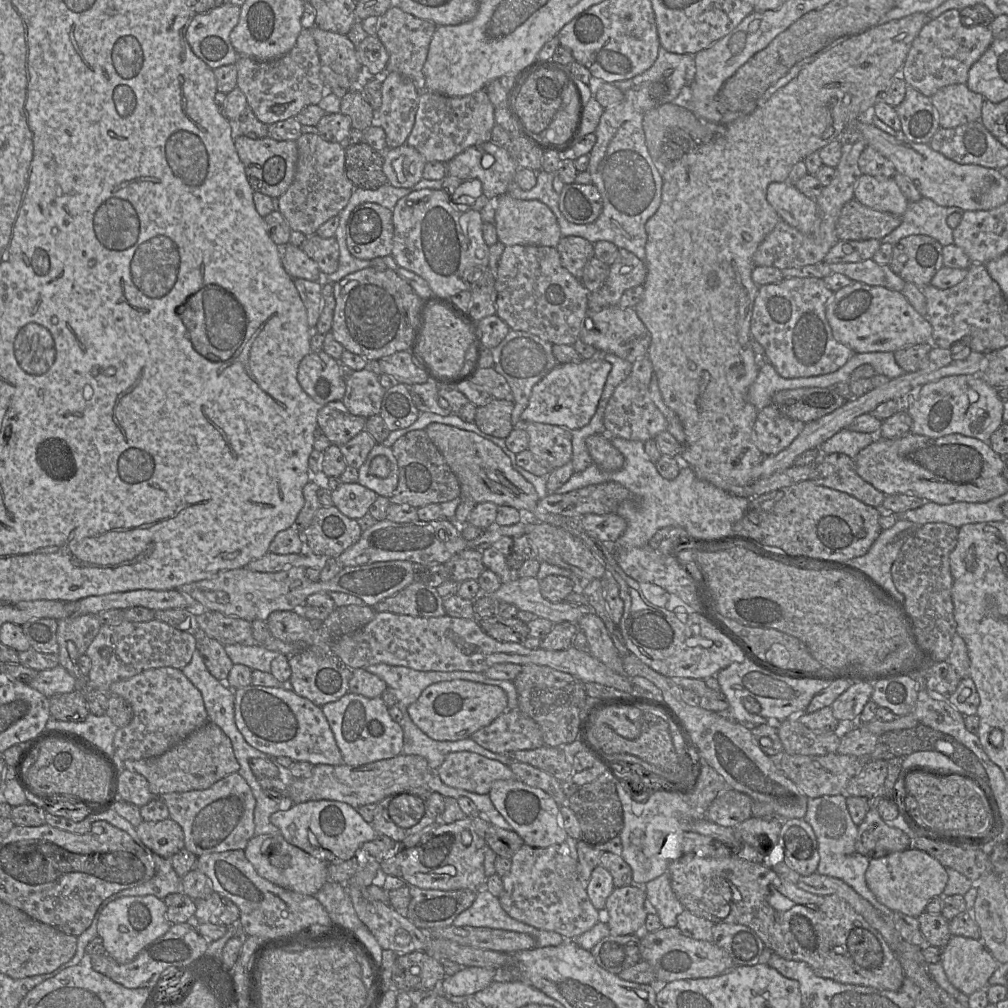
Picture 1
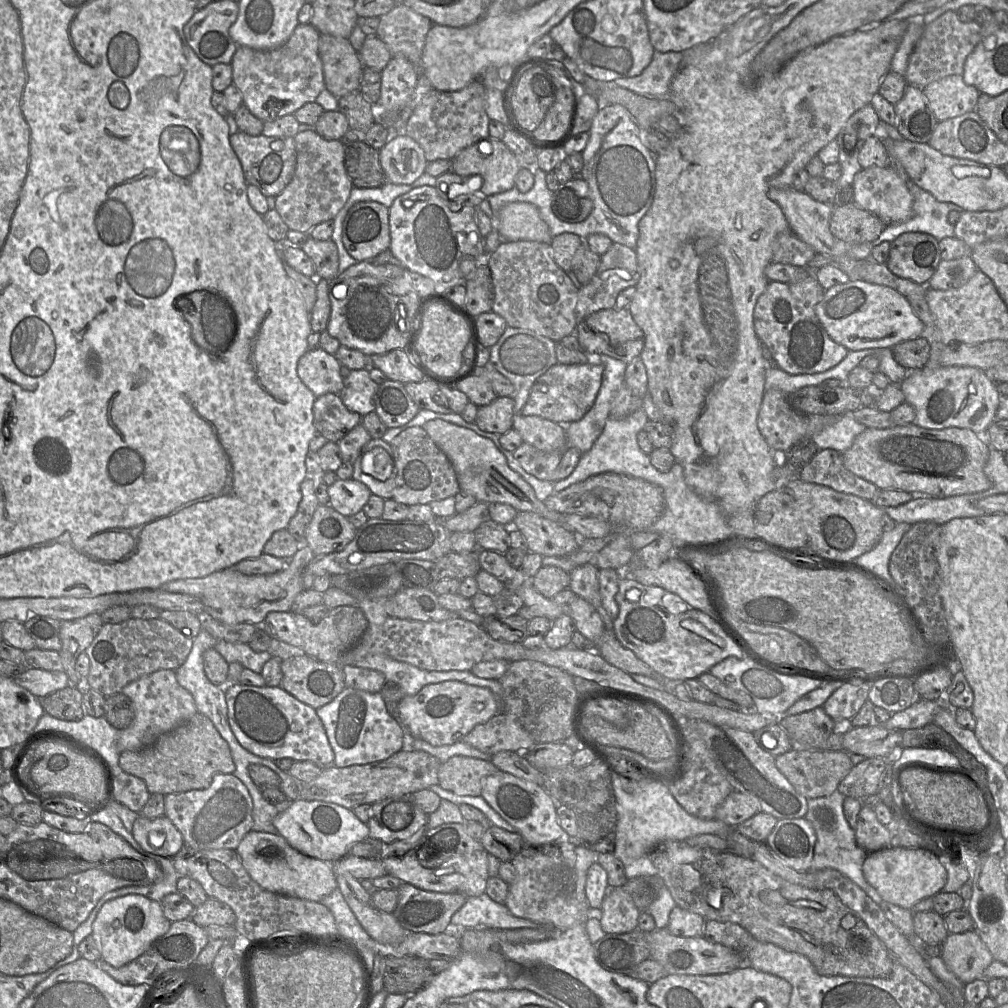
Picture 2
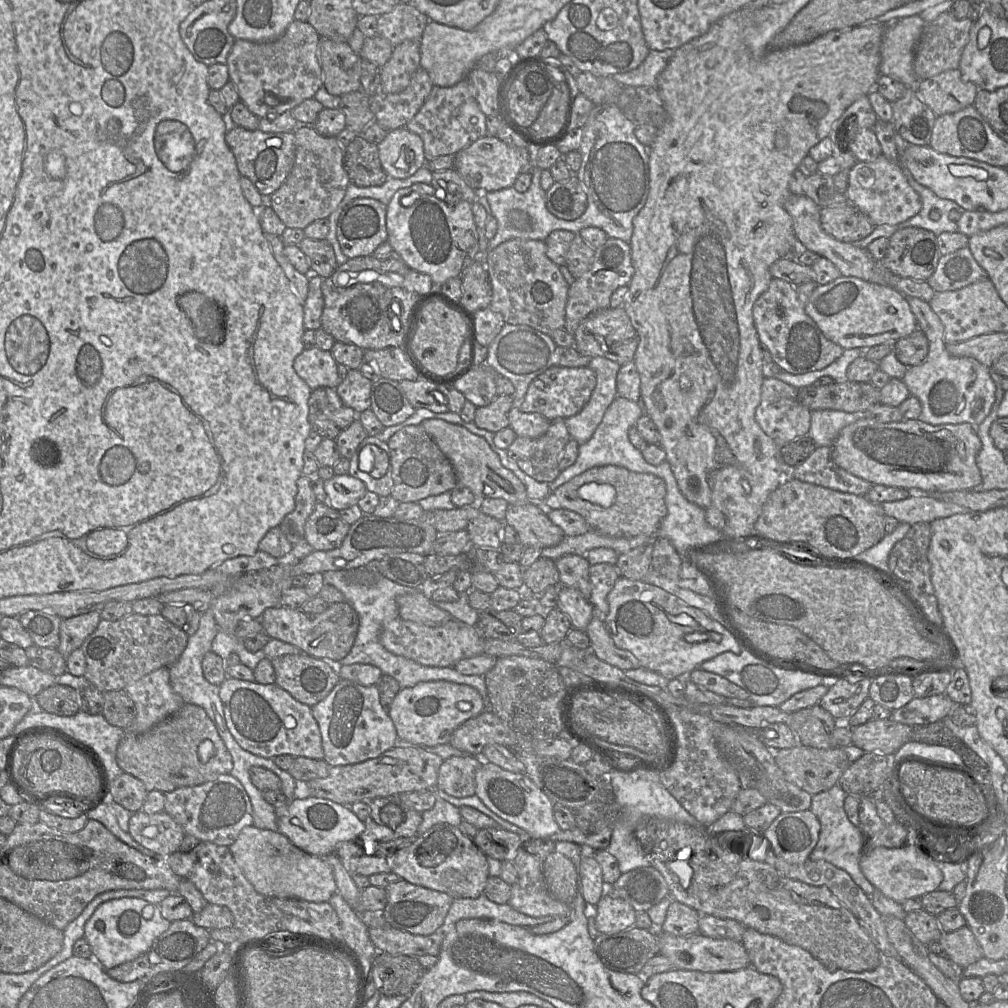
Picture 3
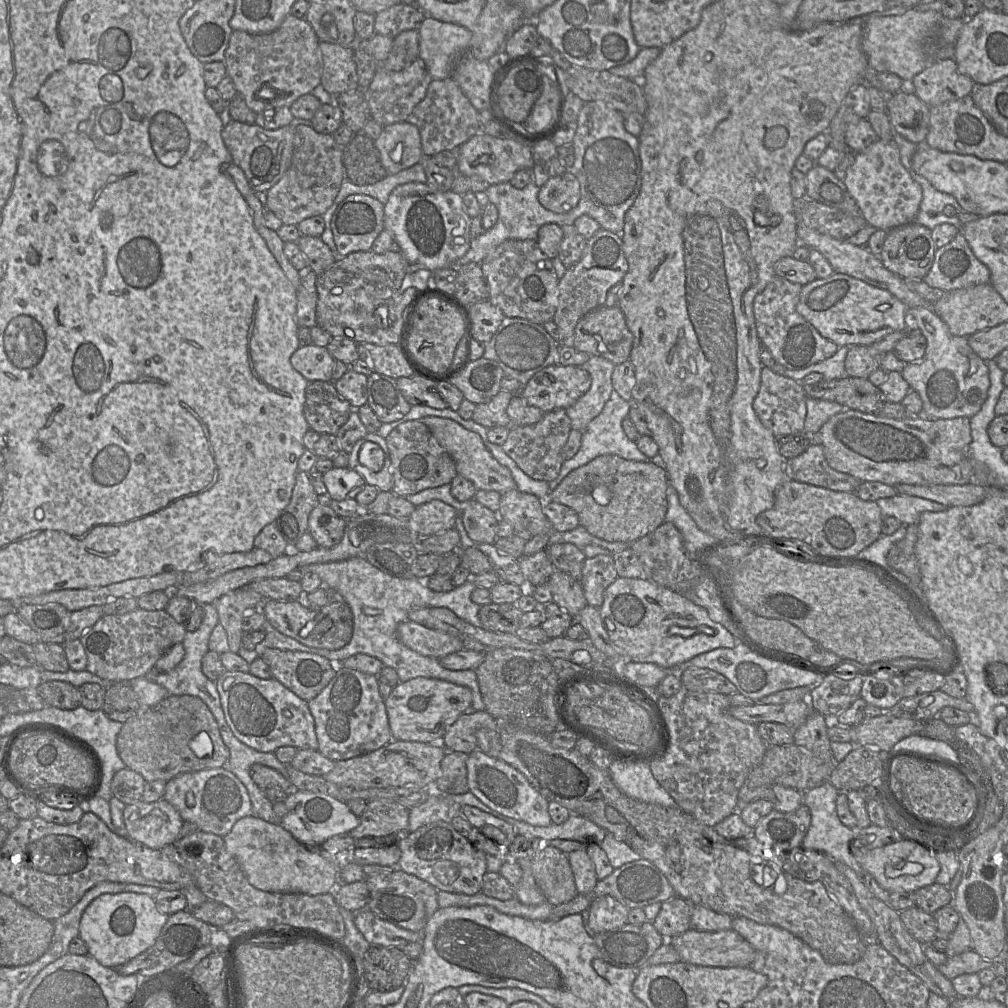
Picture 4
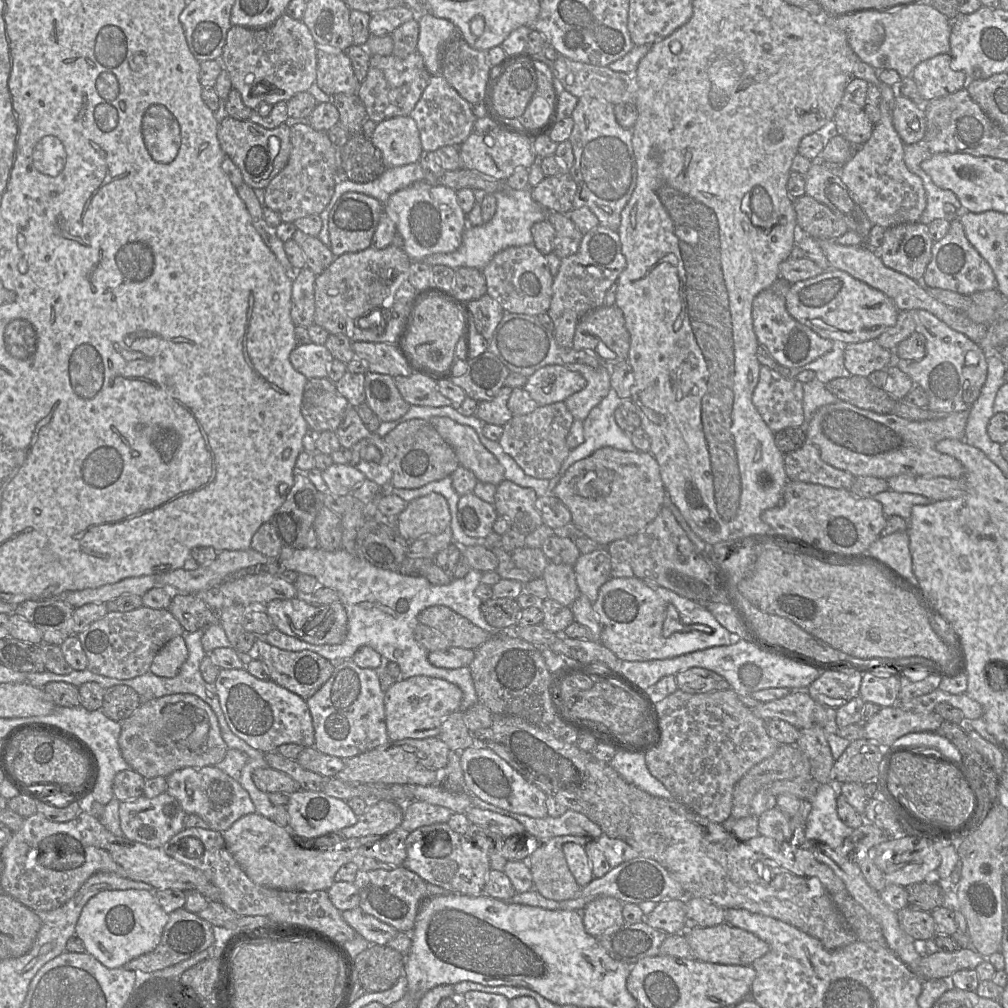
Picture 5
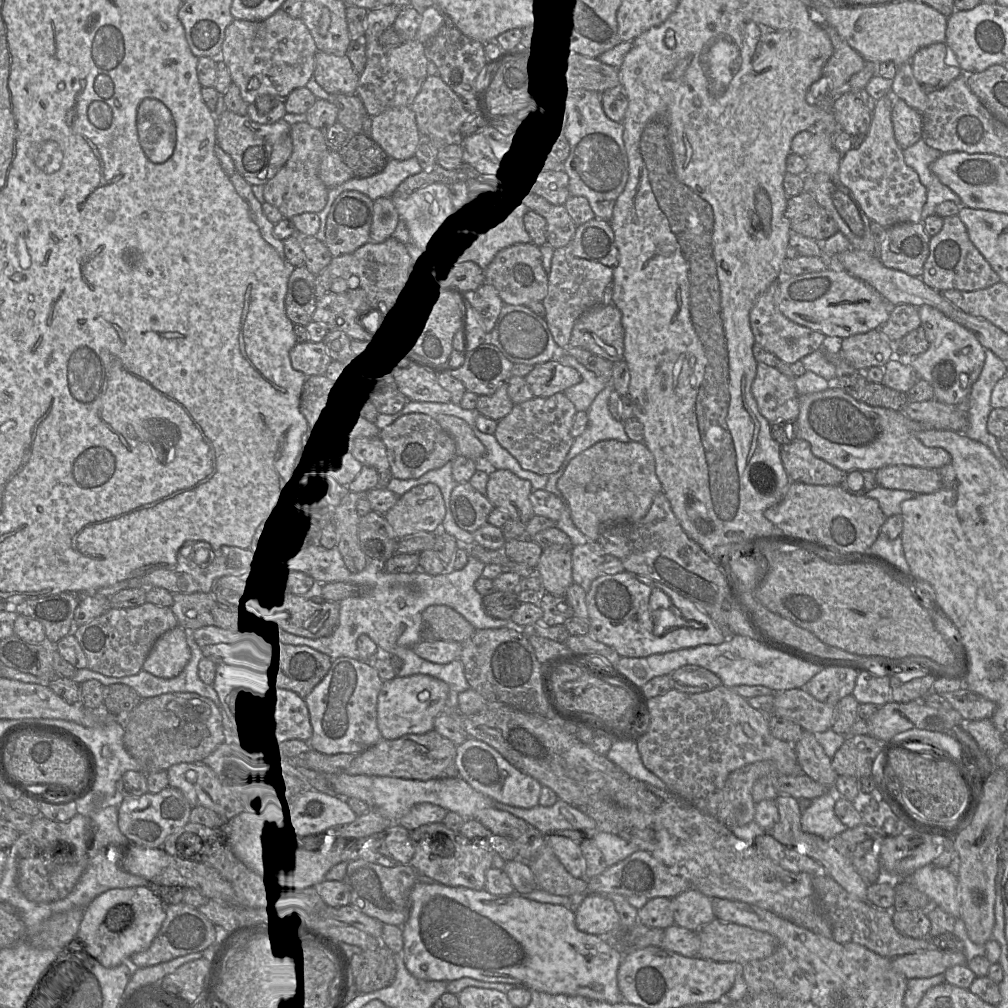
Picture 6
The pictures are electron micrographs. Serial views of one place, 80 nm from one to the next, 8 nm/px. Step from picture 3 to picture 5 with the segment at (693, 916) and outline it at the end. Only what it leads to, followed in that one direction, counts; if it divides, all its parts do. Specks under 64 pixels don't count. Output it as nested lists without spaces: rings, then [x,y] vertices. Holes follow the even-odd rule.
[[[684,898],[664,900],[656,904],[654,910],[645,915],[644,921],[667,935],[684,933],[685,930]]]

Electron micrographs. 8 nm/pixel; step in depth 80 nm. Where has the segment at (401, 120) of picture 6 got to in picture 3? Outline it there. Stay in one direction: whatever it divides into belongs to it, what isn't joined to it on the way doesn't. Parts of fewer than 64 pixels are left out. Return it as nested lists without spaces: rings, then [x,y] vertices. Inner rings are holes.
[[[405,127],[388,131],[377,149],[389,178],[406,179],[426,165],[422,139]]]

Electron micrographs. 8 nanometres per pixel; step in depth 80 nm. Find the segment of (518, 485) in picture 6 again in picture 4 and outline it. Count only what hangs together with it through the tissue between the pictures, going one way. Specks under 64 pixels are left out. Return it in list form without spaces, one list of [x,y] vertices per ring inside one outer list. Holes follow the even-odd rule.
[[[517,488],[501,494],[498,516],[500,521],[510,523],[514,535],[530,540],[539,534],[555,531],[543,512],[543,501],[533,494]]]

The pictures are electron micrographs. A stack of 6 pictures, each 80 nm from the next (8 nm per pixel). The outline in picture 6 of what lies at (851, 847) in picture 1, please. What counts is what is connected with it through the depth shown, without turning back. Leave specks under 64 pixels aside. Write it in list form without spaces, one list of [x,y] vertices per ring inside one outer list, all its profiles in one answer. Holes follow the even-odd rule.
[[[833,790],[813,799],[812,805],[801,812],[802,830],[830,840],[848,829],[835,814],[836,799]]]

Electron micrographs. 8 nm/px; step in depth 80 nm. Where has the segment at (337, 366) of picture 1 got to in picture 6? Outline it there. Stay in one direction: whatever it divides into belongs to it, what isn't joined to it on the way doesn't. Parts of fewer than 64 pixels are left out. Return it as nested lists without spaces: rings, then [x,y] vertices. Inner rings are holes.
[[[322,341],[296,343],[289,356],[292,367],[306,376],[323,375],[326,363],[332,358]]]

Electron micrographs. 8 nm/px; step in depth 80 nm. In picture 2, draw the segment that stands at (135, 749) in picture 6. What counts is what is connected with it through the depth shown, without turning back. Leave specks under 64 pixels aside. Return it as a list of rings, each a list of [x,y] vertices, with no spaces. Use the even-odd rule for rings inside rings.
[[[197,712],[173,730],[161,735],[152,745],[119,754],[120,771],[141,778],[150,794],[181,793],[208,788],[217,774],[233,774],[235,763],[228,743],[212,721]]]

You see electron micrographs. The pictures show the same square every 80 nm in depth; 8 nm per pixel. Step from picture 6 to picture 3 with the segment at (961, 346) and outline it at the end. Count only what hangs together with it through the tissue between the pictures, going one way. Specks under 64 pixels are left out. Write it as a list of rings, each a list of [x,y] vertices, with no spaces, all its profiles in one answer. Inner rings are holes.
[[[907,297],[907,300],[917,320],[918,330],[926,335],[929,342],[926,360],[920,365],[908,367],[902,379],[910,395],[917,397],[922,405],[922,413],[919,419],[931,425],[969,423],[977,427],[990,413],[995,401],[996,386],[992,379],[991,369],[974,358],[950,355],[944,341],[943,324],[933,312],[929,303],[915,297]]]

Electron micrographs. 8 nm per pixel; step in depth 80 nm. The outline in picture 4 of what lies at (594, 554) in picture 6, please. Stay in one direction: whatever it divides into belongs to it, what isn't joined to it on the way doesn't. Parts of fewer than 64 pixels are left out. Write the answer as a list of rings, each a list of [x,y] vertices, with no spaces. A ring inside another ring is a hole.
[[[612,555],[586,558],[580,584],[589,605],[600,608],[605,590],[618,578]]]

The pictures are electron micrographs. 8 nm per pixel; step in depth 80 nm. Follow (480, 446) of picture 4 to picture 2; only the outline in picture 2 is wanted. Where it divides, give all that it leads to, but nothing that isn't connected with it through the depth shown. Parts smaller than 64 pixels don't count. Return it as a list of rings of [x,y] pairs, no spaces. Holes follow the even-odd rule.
[[[440,419],[429,420],[422,427],[450,460],[456,472],[460,490],[474,496],[478,502],[509,504],[518,512],[534,512],[543,518],[565,526],[564,515],[548,509],[536,497],[533,488],[517,472],[509,467],[506,457],[499,451],[492,440],[481,437],[470,429]]]

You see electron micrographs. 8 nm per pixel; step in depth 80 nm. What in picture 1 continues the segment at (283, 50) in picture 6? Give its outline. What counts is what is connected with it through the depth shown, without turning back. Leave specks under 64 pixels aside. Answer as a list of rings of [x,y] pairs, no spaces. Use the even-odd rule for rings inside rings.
[[[302,29],[295,46],[287,54],[270,61],[258,61],[240,55],[237,67],[237,87],[243,92],[247,104],[261,122],[270,125],[296,115],[308,105],[318,105],[324,96],[322,63],[317,44],[309,29]]]

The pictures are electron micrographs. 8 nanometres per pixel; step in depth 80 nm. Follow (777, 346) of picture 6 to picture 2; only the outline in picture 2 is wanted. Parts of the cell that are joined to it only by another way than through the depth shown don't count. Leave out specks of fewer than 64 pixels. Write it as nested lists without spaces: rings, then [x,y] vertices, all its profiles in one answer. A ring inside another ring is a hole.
[[[810,274],[798,282],[769,281],[756,302],[753,313],[755,333],[769,349],[774,365],[789,374],[827,371],[839,364],[849,351],[828,335],[815,313],[824,293],[825,289]]]

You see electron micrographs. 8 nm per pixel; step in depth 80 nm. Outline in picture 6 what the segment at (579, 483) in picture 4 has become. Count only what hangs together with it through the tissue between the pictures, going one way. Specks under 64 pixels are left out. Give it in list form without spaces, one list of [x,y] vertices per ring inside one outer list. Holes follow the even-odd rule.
[[[603,440],[575,456],[557,482],[575,526],[591,541],[597,541],[604,528],[617,522],[643,518],[655,496],[662,492],[656,475],[655,459],[642,442]]]

